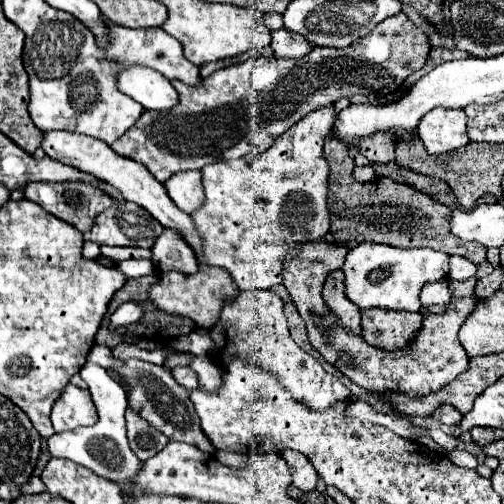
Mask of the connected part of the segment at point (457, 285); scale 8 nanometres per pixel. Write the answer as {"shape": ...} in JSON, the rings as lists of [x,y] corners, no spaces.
{"shape":[[[476,277],[470,278],[466,282],[449,280],[449,289],[453,293],[453,297],[472,297],[474,296],[476,282]]]}

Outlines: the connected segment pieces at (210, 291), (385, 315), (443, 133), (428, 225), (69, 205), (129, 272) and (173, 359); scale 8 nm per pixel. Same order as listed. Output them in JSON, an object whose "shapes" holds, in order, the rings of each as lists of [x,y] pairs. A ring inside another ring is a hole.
{"shapes":[[[[205,265],[203,269],[199,267],[199,271],[195,275],[179,275],[177,271],[161,275],[161,281],[155,283],[149,291],[151,301],[159,309],[163,309],[167,313],[189,317],[201,329],[211,329],[217,323],[219,311],[223,309],[223,299],[229,295],[239,295],[239,287],[233,283],[233,279],[229,277],[227,271],[223,271],[219,267],[209,267],[209,265]]],[[[361,309],[361,335],[373,347],[401,349],[419,331],[423,315],[389,309]]],[[[435,107],[419,121],[417,131],[431,155],[443,155],[469,143],[463,109]]],[[[327,139],[325,141],[325,159],[329,163],[331,175],[329,175],[329,219],[331,219],[331,235],[337,243],[345,243],[349,249],[353,249],[357,243],[361,241],[379,241],[391,247],[433,247],[433,249],[445,249],[451,255],[461,255],[467,257],[469,261],[473,261],[475,265],[481,265],[487,257],[487,249],[479,243],[465,243],[461,239],[457,239],[455,235],[451,235],[449,231],[449,213],[451,209],[435,203],[431,197],[423,195],[421,191],[417,191],[415,187],[397,183],[389,177],[375,177],[371,183],[357,183],[353,179],[353,169],[355,163],[353,159],[347,155],[347,143],[339,143],[337,139]]],[[[29,183],[25,187],[25,199],[41,205],[47,213],[71,223],[81,233],[91,231],[97,215],[101,215],[107,207],[113,207],[117,203],[105,191],[95,189],[95,187],[87,187],[85,183]]],[[[128,259],[115,265],[127,278],[141,277],[155,273],[155,266],[151,260]]],[[[173,353],[167,357],[167,363],[163,363],[163,365],[169,369],[175,369],[179,365],[191,365],[191,359],[193,359],[193,355],[189,355],[189,353]]]]}

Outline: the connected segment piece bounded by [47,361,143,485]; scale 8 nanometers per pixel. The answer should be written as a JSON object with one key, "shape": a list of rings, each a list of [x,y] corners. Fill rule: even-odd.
{"shape":[[[85,363],[83,369],[79,371],[81,379],[89,385],[89,393],[91,399],[95,403],[99,421],[93,427],[79,427],[73,431],[65,431],[65,433],[55,433],[51,435],[49,441],[49,451],[55,457],[63,457],[63,459],[71,459],[77,465],[83,465],[87,469],[91,469],[95,475],[107,477],[113,483],[133,483],[135,477],[139,475],[143,461],[139,461],[139,457],[135,453],[131,453],[129,443],[127,443],[127,431],[125,431],[125,407],[127,407],[127,395],[123,391],[123,387],[113,381],[109,377],[109,373],[97,365],[97,363]]]}

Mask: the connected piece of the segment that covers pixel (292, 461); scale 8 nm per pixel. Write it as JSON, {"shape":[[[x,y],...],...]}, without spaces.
{"shape":[[[287,449],[287,451],[281,451],[283,459],[287,461],[289,469],[291,469],[291,477],[293,477],[293,485],[299,487],[301,491],[311,491],[315,489],[315,483],[317,483],[317,471],[315,467],[311,465],[311,461],[307,459],[307,455],[299,453],[299,451],[293,451],[293,449]]]}

